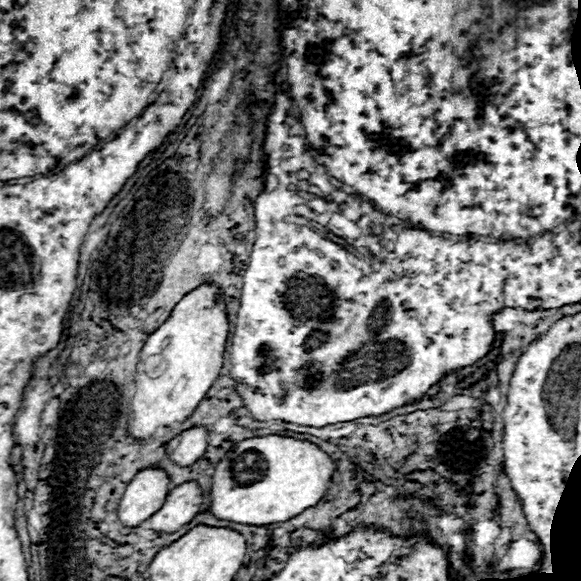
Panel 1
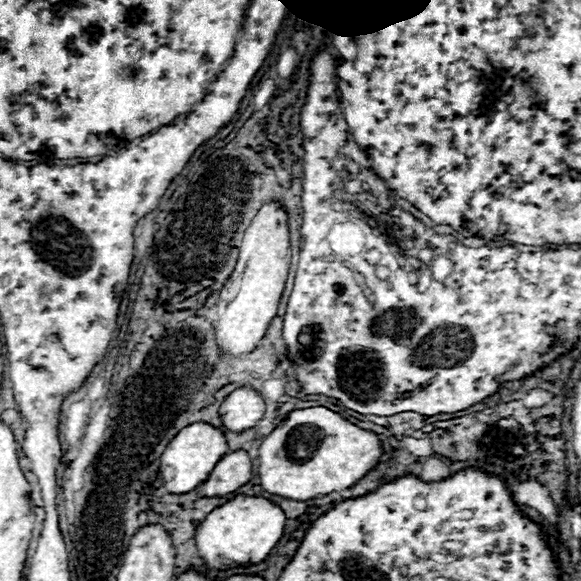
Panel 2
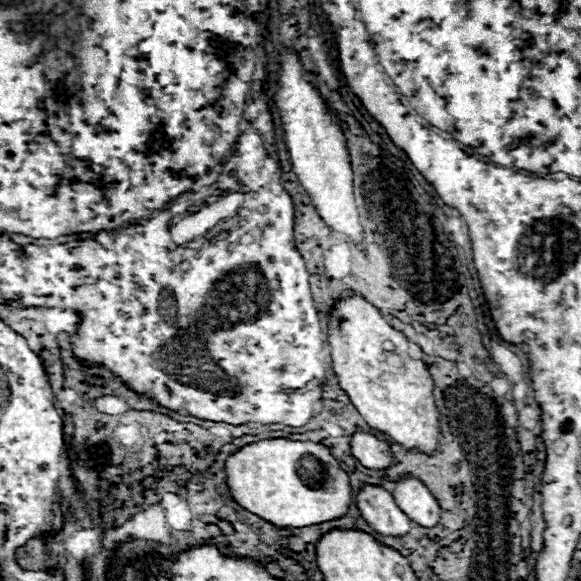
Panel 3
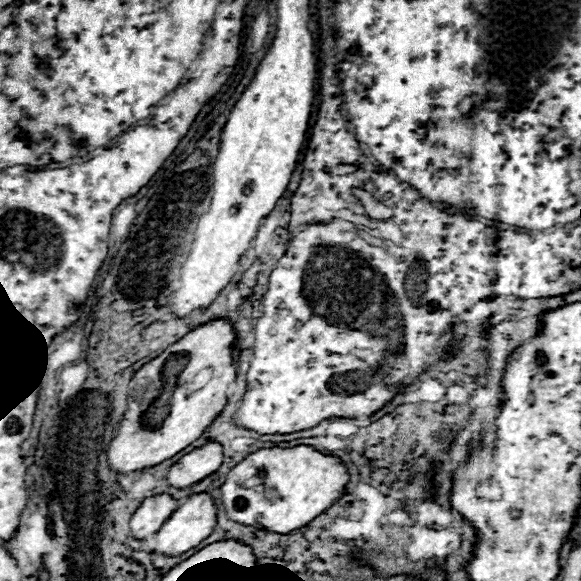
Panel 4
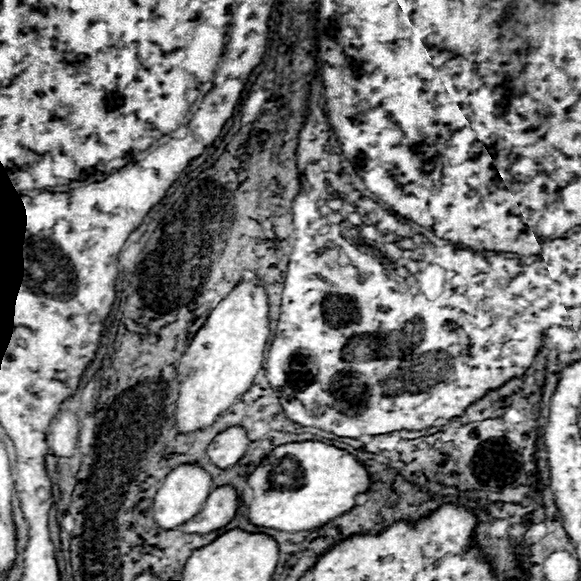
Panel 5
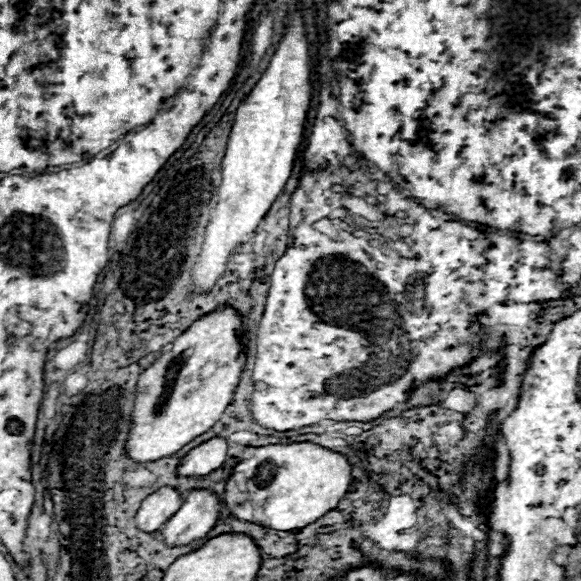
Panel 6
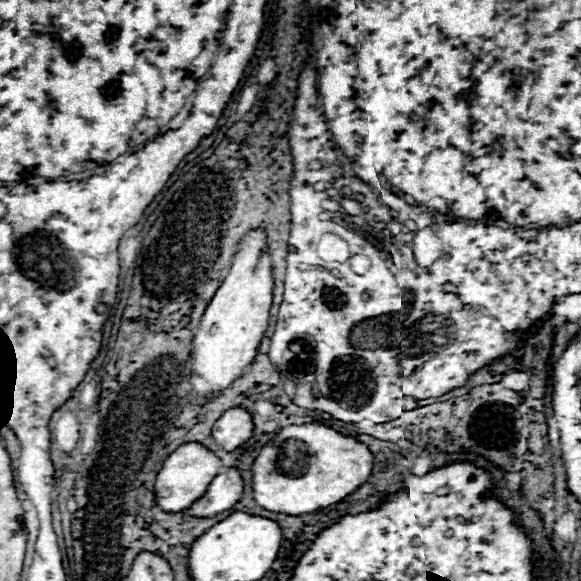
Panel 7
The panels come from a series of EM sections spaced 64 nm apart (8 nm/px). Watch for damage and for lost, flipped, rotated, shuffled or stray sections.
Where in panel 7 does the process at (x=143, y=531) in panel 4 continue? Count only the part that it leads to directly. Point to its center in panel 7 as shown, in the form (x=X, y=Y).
(x=185, y=478)

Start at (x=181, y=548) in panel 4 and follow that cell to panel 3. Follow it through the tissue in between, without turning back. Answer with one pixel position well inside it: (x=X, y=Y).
(x=375, y=504)

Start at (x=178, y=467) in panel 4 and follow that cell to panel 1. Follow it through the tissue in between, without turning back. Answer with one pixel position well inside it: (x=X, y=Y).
(x=185, y=449)

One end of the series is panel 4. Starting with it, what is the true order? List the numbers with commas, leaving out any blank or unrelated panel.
4, 6, 3, 1, 5, 7, 2

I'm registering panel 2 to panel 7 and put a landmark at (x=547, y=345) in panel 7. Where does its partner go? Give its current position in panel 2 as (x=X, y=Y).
(x=558, y=363)

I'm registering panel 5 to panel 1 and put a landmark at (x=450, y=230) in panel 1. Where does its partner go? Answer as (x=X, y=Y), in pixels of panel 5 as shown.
(x=487, y=243)

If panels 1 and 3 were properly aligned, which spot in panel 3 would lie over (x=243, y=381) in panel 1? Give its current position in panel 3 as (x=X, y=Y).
(x=309, y=380)

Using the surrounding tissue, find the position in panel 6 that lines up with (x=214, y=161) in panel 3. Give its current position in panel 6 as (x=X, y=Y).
(x=366, y=161)

